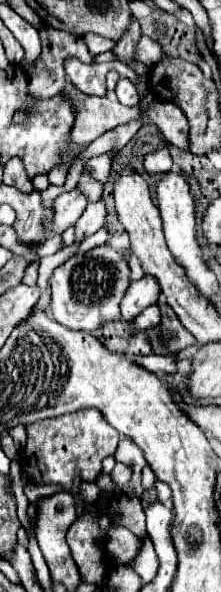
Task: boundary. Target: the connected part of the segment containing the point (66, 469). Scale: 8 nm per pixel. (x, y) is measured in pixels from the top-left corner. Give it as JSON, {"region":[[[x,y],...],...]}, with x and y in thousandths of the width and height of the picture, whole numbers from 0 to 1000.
{"region":[[[385,689],[321,699],[258,703],[249,709],[176,709],[122,716],[122,750],[86,764],[86,780],[131,811],[167,821],[258,818],[285,828],[321,828],[330,811],[430,811],[457,801],[466,774],[502,770],[529,757],[538,730],[484,716],[439,689]]]}

